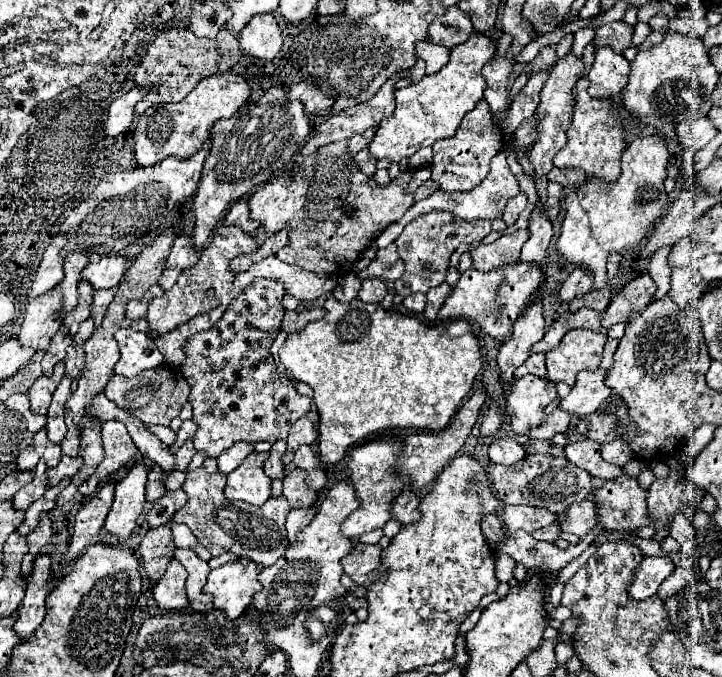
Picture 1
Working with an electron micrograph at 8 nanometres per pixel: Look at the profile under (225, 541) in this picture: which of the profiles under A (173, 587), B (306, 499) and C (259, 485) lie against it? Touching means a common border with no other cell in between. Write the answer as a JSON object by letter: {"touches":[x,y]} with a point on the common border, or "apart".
{"A":"apart","B":{"touches":[287,500]},"C":{"touches":[240,500]}}

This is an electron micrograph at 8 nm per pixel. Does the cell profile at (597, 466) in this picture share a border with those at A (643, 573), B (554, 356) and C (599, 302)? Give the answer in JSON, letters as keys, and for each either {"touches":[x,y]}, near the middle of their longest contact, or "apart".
{"A":"apart","B":"apart","C":"apart"}

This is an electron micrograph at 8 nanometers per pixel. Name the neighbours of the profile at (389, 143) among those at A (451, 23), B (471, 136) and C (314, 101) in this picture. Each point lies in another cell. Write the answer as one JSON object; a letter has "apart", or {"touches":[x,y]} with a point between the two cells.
{"A":{"touches":[462,42]},"B":{"touches":[459,124]},"C":"apart"}

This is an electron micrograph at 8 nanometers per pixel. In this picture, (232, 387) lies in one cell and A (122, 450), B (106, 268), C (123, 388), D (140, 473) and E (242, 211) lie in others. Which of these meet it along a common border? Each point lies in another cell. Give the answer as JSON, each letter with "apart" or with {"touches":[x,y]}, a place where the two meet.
{"A":"apart","B":"apart","C":{"touches":[187,383]},"D":"apart","E":"apart"}

